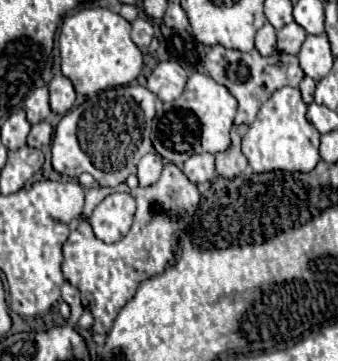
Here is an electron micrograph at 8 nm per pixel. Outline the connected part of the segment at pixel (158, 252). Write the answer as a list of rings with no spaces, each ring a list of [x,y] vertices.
[[[172,162],[164,164],[160,180],[152,186],[146,186],[146,188],[138,186],[130,190],[126,184],[120,184],[114,190],[116,192],[126,190],[136,198],[136,220],[130,232],[114,244],[102,244],[102,240],[98,240],[92,234],[92,228],[88,226],[88,222],[82,220],[78,228],[70,232],[68,242],[64,246],[64,264],[62,264],[64,276],[70,284],[74,284],[80,290],[84,308],[90,310],[94,316],[92,330],[98,334],[110,332],[118,312],[134,296],[138,284],[146,278],[160,274],[172,260],[174,246],[176,246],[176,234],[174,234],[170,214],[186,212],[186,206],[190,204],[190,200],[192,200],[190,206],[198,202],[196,186]]]

